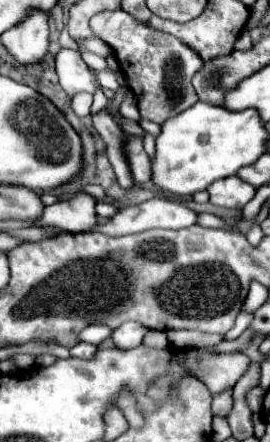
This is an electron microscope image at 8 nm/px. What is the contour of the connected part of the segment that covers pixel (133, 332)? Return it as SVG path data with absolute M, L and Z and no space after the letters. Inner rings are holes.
M126 322L112 332L112 342L120 350L132 350L132 348L140 346L146 332L148 330L144 326L136 324L136 322Z

